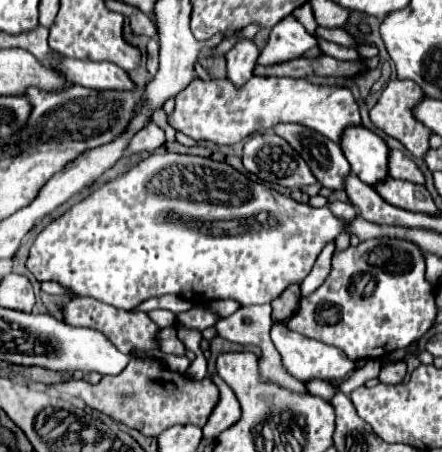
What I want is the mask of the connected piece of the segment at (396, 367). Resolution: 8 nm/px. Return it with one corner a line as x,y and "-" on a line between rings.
382,359
382,369
380,369
380,375
378,375
378,379
382,383
388,383
388,385
402,383
404,375
406,375
406,361
388,363
388,359

